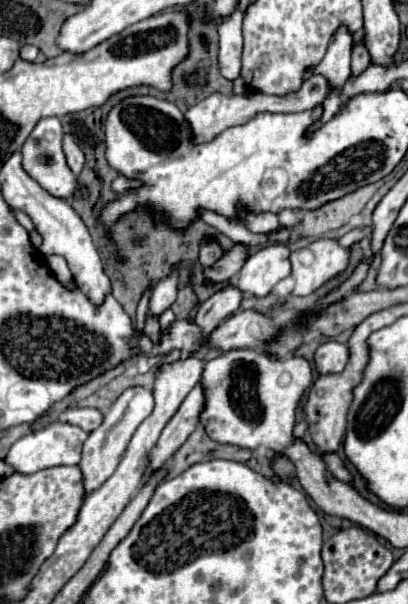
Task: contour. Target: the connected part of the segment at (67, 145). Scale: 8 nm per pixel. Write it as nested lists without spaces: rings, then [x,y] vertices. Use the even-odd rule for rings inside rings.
[[[65,133],[65,135],[63,135],[63,149],[65,149],[65,155],[67,155],[69,167],[73,169],[73,173],[79,175],[81,169],[83,169],[83,163],[85,163],[85,153],[83,153],[83,149],[77,145],[75,135],[71,135],[71,133]]]

